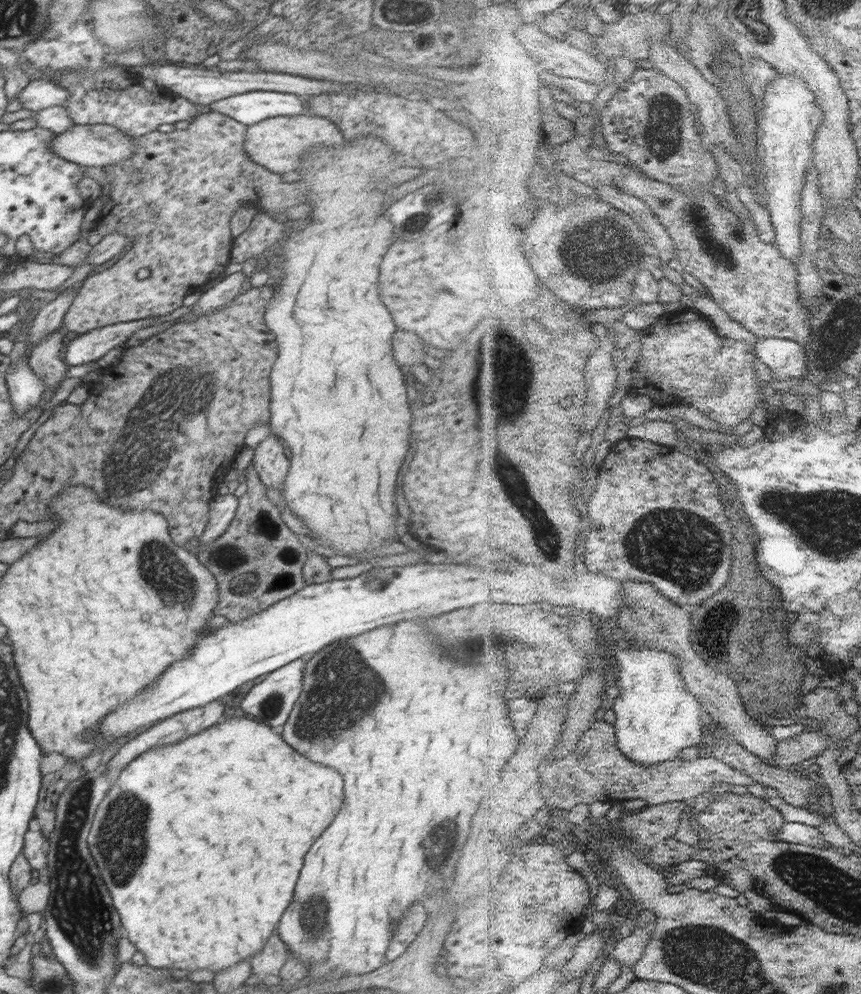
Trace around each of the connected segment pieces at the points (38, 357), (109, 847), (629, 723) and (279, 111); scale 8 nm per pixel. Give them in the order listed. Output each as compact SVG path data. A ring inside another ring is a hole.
M64 328L46 335L30 352L29 365L33 373L47 384L47 388L55 387L66 378L68 364L64 363L62 342Z
M247 717L232 718L224 724L214 724L212 728L206 728L196 736L190 736L170 745L151 748L123 768L112 790L104 795L98 805L87 836L91 855L96 860L100 876L111 894L112 906L118 911L122 926L128 932L128 940L144 955L146 965L158 969L158 972L173 971L177 975L187 975L193 971L209 970L218 974L240 961L258 955L292 902L292 894L306 852L310 850L314 840L320 838L320 834L330 826L330 822L334 820L334 816L342 806L344 800L342 776L336 770L308 762L296 750L286 746L284 740L280 738L282 735L274 733L271 727Z
M659 648L614 650L621 666L620 694L614 700L620 750L643 765L660 764L680 756L684 748L701 747L705 738L702 714L706 710L691 691L681 671L681 660Z
M256 90L223 98L209 104L212 111L231 117L246 126L276 116L309 114L305 98L297 94Z

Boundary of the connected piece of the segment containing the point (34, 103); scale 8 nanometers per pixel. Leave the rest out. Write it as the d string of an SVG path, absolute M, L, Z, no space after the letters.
M31 80L17 96L23 108L38 111L50 106L63 106L70 93L52 80Z

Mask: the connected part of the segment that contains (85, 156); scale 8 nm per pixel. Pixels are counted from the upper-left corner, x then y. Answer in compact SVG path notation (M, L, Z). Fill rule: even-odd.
M106 124L76 125L66 133L54 134L51 140L51 151L67 161L87 166L110 167L129 160L135 154L134 138L126 136L118 128Z

